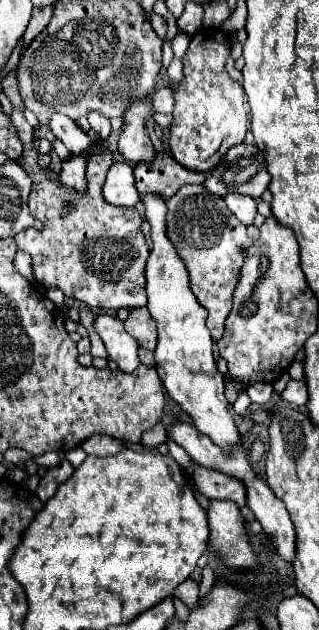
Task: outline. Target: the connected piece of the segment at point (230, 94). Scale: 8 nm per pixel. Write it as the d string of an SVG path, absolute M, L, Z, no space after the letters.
M190 44L182 58L184 78L180 82L170 82L176 104L168 144L172 158L192 172L216 168L232 146L244 142L248 132L246 96L242 84L226 72L228 56L230 44Z

